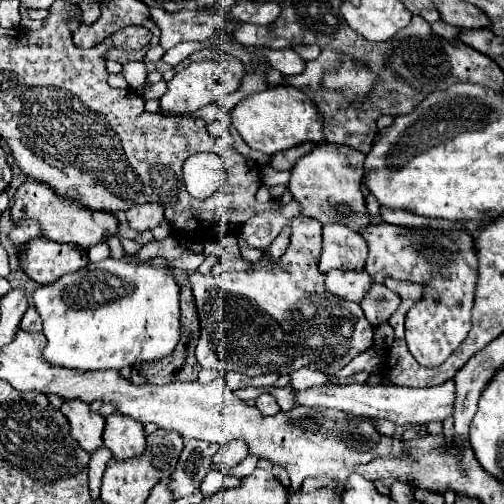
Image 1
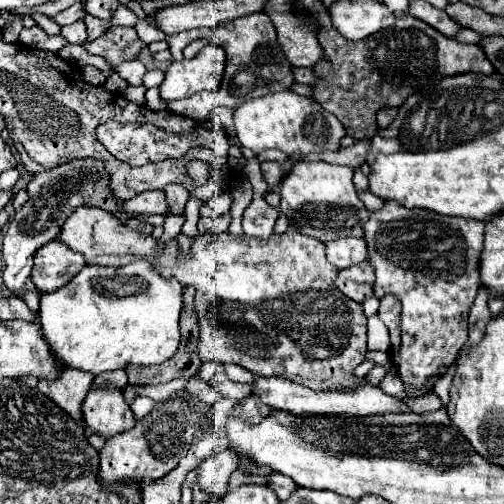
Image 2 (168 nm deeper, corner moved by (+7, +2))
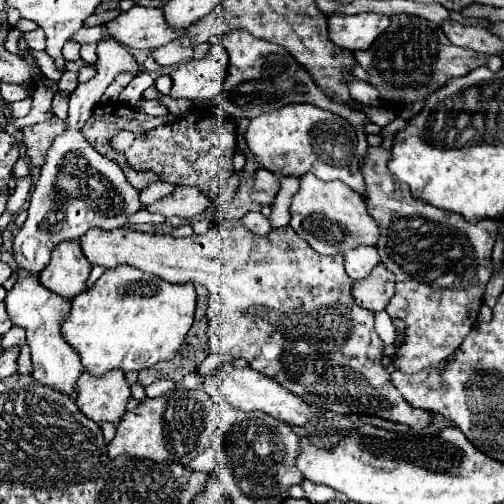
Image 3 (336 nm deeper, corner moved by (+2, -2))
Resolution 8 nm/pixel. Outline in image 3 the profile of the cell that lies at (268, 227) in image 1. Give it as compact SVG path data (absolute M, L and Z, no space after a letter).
M254 211L254 213L246 213L242 217L242 223L248 231L256 233L256 235L268 235L270 233L270 221L260 213L260 211Z

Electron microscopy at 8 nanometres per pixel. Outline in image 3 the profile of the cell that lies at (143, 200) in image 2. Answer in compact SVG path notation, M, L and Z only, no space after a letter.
M178 185L170 195L156 201L154 205L146 207L150 213L160 213L164 217L194 217L210 207L212 199L204 195L198 187L192 185Z

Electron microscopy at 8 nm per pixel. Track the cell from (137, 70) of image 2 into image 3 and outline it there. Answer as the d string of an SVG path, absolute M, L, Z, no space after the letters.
M106 39L106 43L98 45L96 77L78 85L76 91L70 93L66 129L54 139L52 147L46 153L46 163L42 165L40 179L30 195L28 219L14 237L16 263L20 269L34 277L42 271L42 267L46 267L52 249L60 241L78 239L94 227L102 231L124 227L128 217L142 209L138 191L126 181L122 169L114 161L102 157L82 135L82 127L92 117L92 111L98 105L104 89L120 71L132 71L134 75L138 75L140 67L136 65L130 51L126 51L126 47L118 47L116 43L110 43L110 39Z

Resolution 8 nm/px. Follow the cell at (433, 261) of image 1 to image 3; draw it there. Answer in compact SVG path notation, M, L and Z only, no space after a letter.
M368 147L366 159L360 163L360 173L366 185L364 203L368 207L368 213L376 219L380 227L380 241L376 245L380 259L396 275L396 293L390 299L386 311L390 317L400 317L408 325L408 339L398 349L394 365L404 373L418 373L426 367L438 367L442 361L446 361L476 325L484 289L494 273L492 247L498 233L498 221L482 219L478 223L470 223L460 213L438 209L426 201L412 197L408 187L392 177L392 173L386 167L388 161L388 149Z

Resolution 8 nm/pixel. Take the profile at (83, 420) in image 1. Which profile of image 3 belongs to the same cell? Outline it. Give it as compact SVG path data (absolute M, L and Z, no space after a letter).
M20 277L16 287L6 295L4 299L6 311L12 319L14 325L20 325L26 329L26 341L30 345L30 355L32 355L32 375L44 385L50 385L66 395L74 393L74 383L78 375L84 371L80 363L80 355L66 343L66 339L60 333L62 321L66 321L70 313L70 301L62 299L60 295L54 295L48 291L38 277Z

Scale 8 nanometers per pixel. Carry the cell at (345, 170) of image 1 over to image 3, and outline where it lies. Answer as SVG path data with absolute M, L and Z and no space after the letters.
M304 175L298 193L292 197L290 213L290 227L322 255L344 255L360 245L376 245L380 237L378 225L368 215L364 199L342 181L320 181L314 175Z

